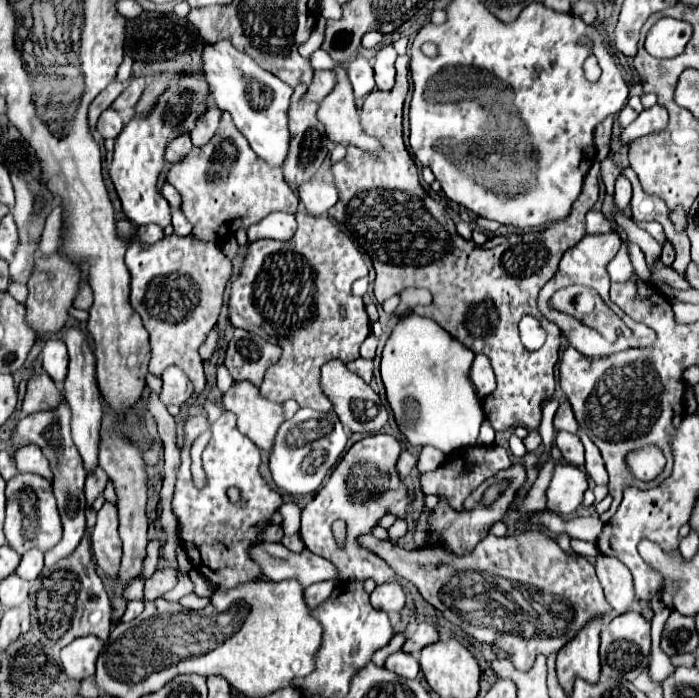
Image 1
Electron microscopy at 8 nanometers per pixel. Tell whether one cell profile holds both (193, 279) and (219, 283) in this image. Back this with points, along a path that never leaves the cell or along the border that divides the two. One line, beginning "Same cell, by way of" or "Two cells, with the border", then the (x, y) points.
Same cell, by way of (206, 281)

